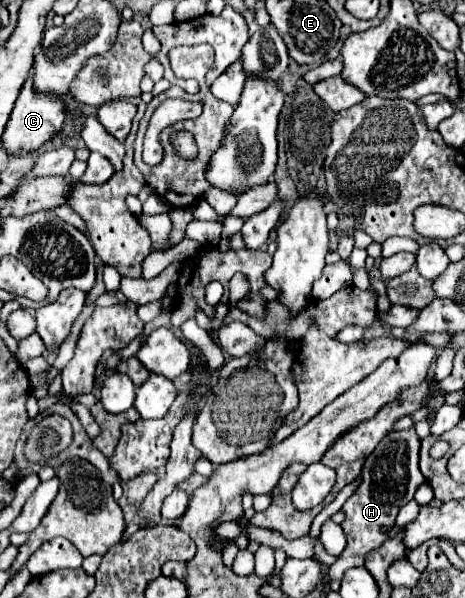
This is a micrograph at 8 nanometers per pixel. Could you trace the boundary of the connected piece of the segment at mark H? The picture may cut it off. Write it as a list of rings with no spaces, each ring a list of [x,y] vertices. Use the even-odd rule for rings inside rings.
[[[389,433],[385,443],[379,443],[371,459],[367,459],[363,467],[363,483],[361,487],[347,499],[343,505],[345,521],[341,523],[341,529],[347,537],[345,551],[337,557],[333,565],[329,565],[329,579],[341,579],[343,573],[351,567],[361,567],[365,561],[365,555],[373,549],[377,549],[389,535],[389,531],[395,525],[395,517],[399,509],[413,499],[417,487],[425,483],[425,477],[419,471],[419,443],[409,441],[407,437],[399,433]],[[393,435],[393,439],[391,439]],[[387,453],[387,455],[385,455]]]

